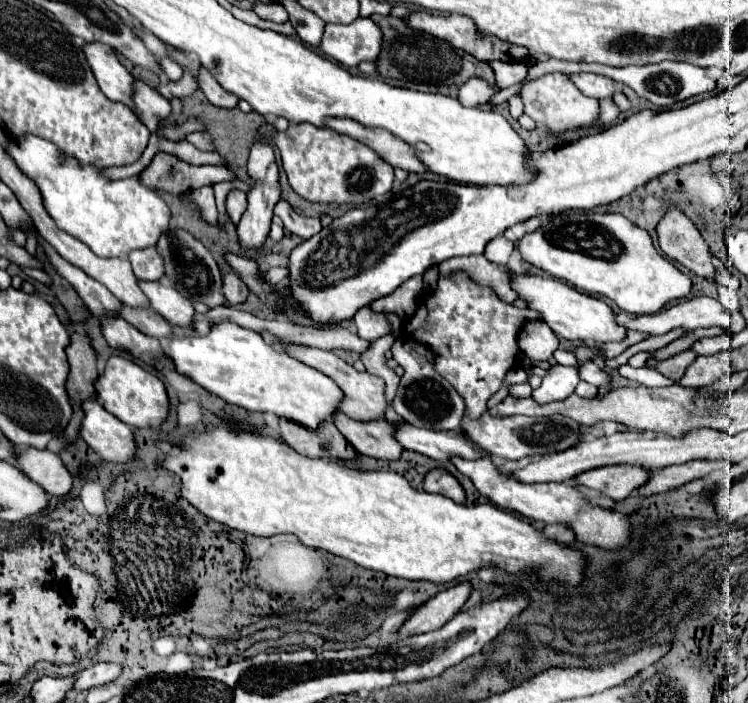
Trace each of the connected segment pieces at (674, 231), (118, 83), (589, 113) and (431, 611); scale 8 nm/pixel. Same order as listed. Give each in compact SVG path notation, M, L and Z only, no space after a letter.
M669 206L669 214L665 214L657 224L657 234L659 248L671 260L683 264L697 276L715 278L719 260L711 254L697 226L677 206Z
M93 42L93 44L85 46L85 56L89 60L89 66L91 66L93 74L95 74L95 80L99 84L101 92L111 102L121 102L121 104L129 106L137 114L137 108L135 108L133 100L131 100L135 78L117 60L115 52L105 44Z
M561 72L545 74L545 76L525 84L519 96L525 102L525 114L529 118L533 118L537 124L541 124L553 132L587 128L587 126L595 124L599 118L599 100L591 100L589 96L583 96L579 92L579 88L575 88L575 84L571 84L571 80Z
M461 582L453 588L447 588L443 592L439 592L437 596L433 596L431 600L427 600L401 628L403 636L413 636L413 634L425 634L431 630L441 628L443 624L447 624L461 608L463 604L469 600L471 596L471 582Z

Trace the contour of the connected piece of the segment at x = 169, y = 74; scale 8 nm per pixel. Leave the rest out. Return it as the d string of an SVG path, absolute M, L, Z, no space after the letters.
M169 54L157 58L157 64L159 64L159 68L161 68L161 74L163 74L167 80L171 80L171 82L175 82L175 80L179 80L183 76L183 68L181 68Z

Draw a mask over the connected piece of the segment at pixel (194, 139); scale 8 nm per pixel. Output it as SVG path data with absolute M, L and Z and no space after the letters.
M193 132L193 134L189 134L187 140L189 140L191 144L195 144L199 150L213 150L213 144L211 144L209 136L205 136L203 132Z

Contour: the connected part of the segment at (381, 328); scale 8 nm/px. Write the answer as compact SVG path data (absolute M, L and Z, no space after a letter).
M363 306L355 316L353 316L353 322L357 326L357 332L361 338L365 340L377 340L381 336L401 336L401 328L391 328L389 320L387 320L387 314L381 312L373 312L371 306Z

